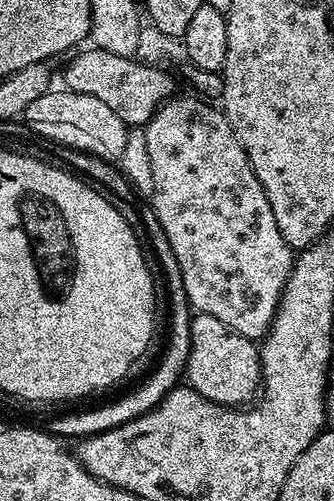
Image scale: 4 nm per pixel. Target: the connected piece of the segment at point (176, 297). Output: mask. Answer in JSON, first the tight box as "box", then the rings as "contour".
{"box":[46,213,192,439],"contour":[[[147,213],[147,215],[141,217],[140,227],[139,230],[142,232],[142,235],[142,230],[144,230],[145,236],[143,235],[143,238],[146,240],[146,243],[146,238],[148,238],[149,244],[147,243],[147,246],[150,248],[150,251],[150,246],[152,246],[152,251],[156,255],[166,279],[166,289],[170,301],[170,331],[168,333],[166,349],[150,377],[144,383],[140,384],[138,389],[133,392],[130,391],[126,395],[94,409],[88,409],[84,412],[64,413],[56,416],[49,425],[46,425],[47,430],[55,436],[81,439],[88,435],[97,435],[97,433],[104,432],[106,429],[116,428],[120,424],[125,424],[126,421],[133,420],[134,417],[140,416],[152,407],[156,407],[165,393],[172,391],[179,384],[183,376],[184,367],[189,357],[189,325],[191,323],[192,307],[185,295],[185,285],[182,284],[181,269],[178,267],[177,258],[174,257],[174,251],[170,247],[170,241],[167,239],[160,224],[151,214]]]}

